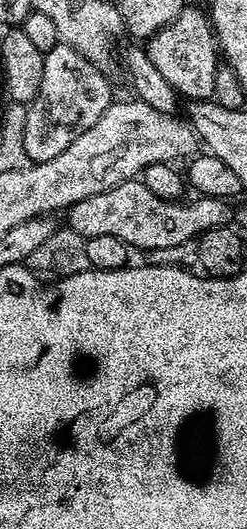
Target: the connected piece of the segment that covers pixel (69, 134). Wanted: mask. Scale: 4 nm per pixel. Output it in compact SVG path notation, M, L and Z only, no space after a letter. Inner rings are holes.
M57 44L55 50L45 53L43 82L39 82L39 94L27 106L27 126L23 126L23 150L27 150L30 162L47 162L47 158L63 154L83 130L103 118L103 110L115 100L109 78L79 54L79 50L66 44Z

